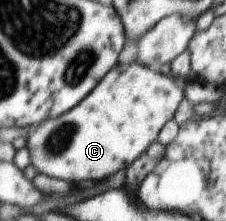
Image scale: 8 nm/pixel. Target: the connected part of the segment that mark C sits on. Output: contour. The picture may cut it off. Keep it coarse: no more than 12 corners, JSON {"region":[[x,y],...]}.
{"region":[[119,64],[28,137],[32,165],[103,181],[158,141],[183,87]]}

